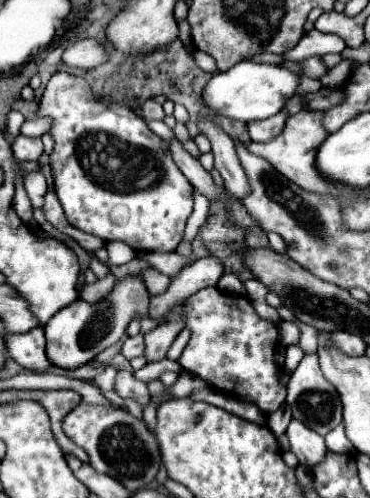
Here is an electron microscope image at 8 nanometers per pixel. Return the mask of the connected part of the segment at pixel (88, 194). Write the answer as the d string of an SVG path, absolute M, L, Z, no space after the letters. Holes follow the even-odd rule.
M57 71L45 85L39 99L37 117L53 119L49 135L53 137L55 149L51 153L49 165L57 199L65 211L67 221L73 227L103 241L123 241L137 253L165 251L179 245L187 219L193 211L193 187L173 163L167 143L159 135L155 135L141 117L137 117L123 103L103 101L93 93L91 85L83 77L71 75L67 71ZM127 144L133 146L133 155L129 153L129 167Z

